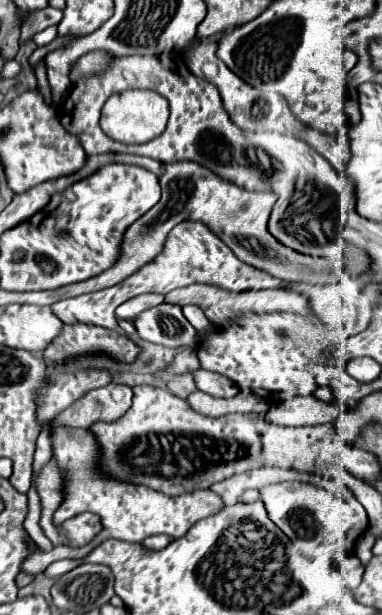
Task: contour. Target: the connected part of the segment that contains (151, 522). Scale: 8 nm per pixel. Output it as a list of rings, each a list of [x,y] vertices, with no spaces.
[[[56,428],[52,452],[54,452],[54,458],[58,460],[58,466],[66,470],[66,486],[64,486],[66,498],[60,504],[60,510],[56,510],[56,514],[54,514],[54,523],[59,526],[64,521],[78,516],[80,512],[94,512],[102,520],[102,532],[92,542],[88,542],[86,546],[80,546],[80,548],[60,546],[50,552],[40,552],[40,548],[36,548],[22,566],[22,570],[28,574],[42,574],[46,570],[46,566],[50,566],[56,560],[84,558],[84,554],[88,554],[88,550],[96,548],[98,544],[102,544],[108,538],[118,538],[118,540],[128,540],[128,542],[142,542],[144,538],[148,538],[152,534],[168,534],[168,536],[180,538],[198,520],[216,514],[224,506],[220,496],[214,494],[212,490],[206,490],[206,492],[196,490],[192,494],[182,494],[180,498],[168,498],[166,494],[148,490],[146,486],[128,486],[124,482],[108,480],[106,476],[102,476],[96,470],[98,444],[96,444],[96,438],[84,428],[80,428],[80,430]]]

